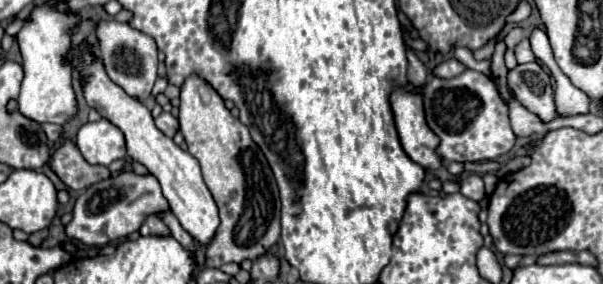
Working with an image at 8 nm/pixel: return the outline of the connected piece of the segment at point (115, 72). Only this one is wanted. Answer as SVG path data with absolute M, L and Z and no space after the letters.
M103 20L97 24L97 38L101 44L103 66L111 82L121 86L129 96L137 100L147 100L157 78L157 46L155 40L143 32L133 30L129 24Z

